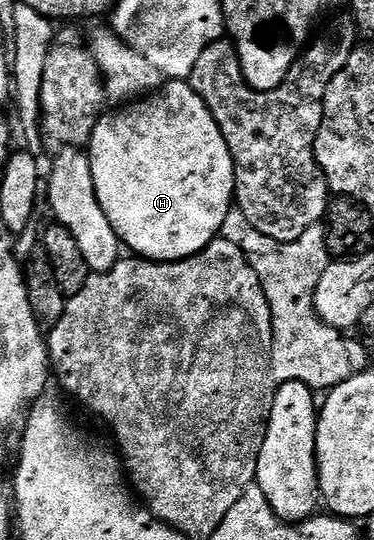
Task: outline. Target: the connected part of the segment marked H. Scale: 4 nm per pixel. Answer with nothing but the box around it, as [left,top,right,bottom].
[87,81,237,263]

